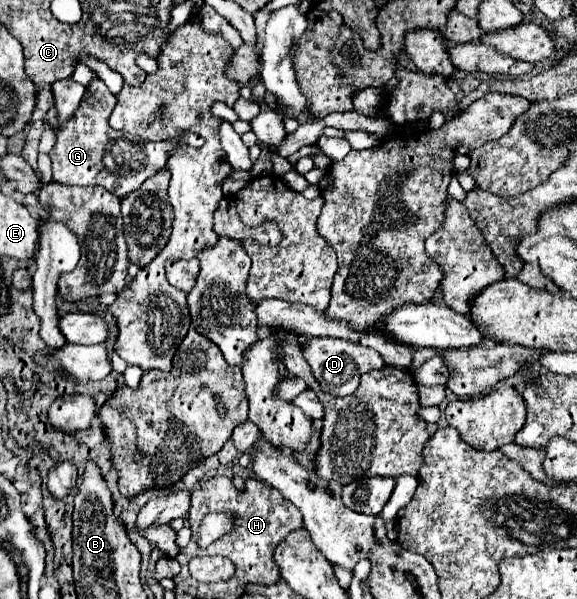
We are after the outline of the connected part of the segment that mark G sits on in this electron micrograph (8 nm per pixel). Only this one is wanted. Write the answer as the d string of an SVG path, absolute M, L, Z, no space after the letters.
M94 79L92 85L86 89L82 101L80 101L78 113L74 113L74 117L66 123L68 129L58 129L58 141L50 153L50 157L52 157L52 181L56 181L60 185L80 185L80 187L100 185L100 187L108 189L110 193L114 193L116 197L124 199L134 189L138 189L146 179L150 179L150 175L166 169L166 161L168 161L170 151L172 151L172 143L168 143L168 141L144 141L140 137L130 137L130 139L126 139L126 153L122 153L122 149L120 149L120 155L126 155L126 157L120 157L120 159L114 157L114 147L118 149L118 141L122 141L122 137L108 125L108 117L110 117L114 105L116 105L116 95L112 95L108 91L104 81Z

